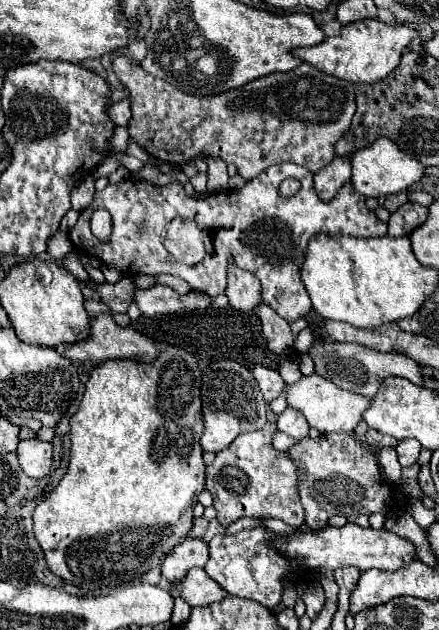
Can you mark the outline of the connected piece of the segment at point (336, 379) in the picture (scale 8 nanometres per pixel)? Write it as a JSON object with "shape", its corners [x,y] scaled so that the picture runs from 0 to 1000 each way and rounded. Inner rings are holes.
{"shape":[[[736,541],[713,544],[704,560],[713,563],[722,595],[749,602],[754,608],[772,611],[777,617],[809,621],[818,627],[850,630],[859,624],[859,617],[868,614],[868,605],[877,605],[882,598],[918,598],[945,611],[964,608],[959,579],[913,560],[868,560],[868,557],[827,551],[827,548],[809,548],[809,544],[736,544]]]}

